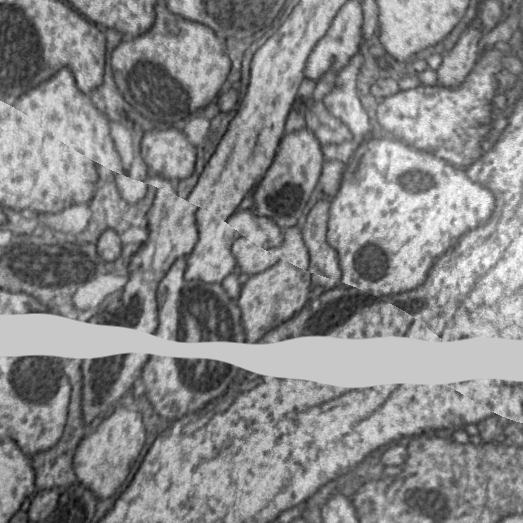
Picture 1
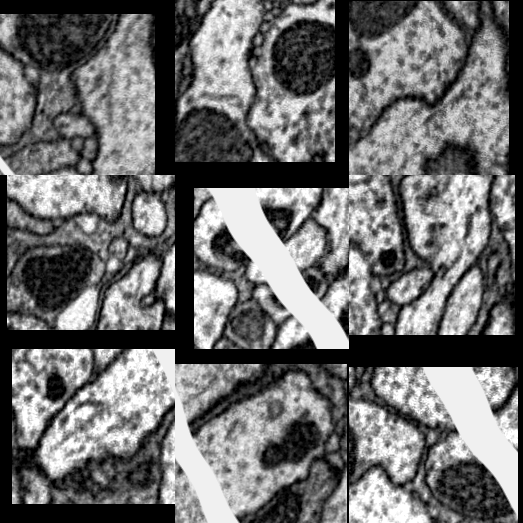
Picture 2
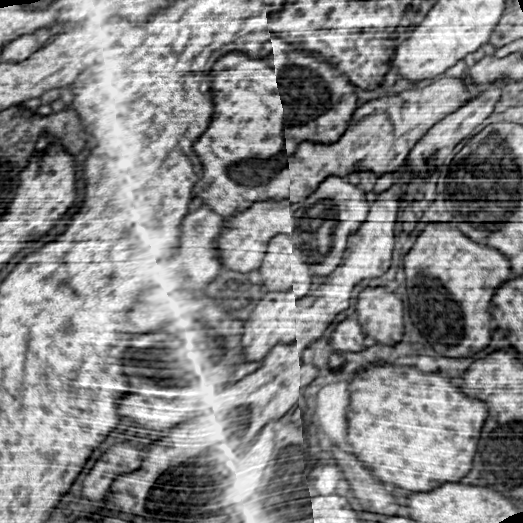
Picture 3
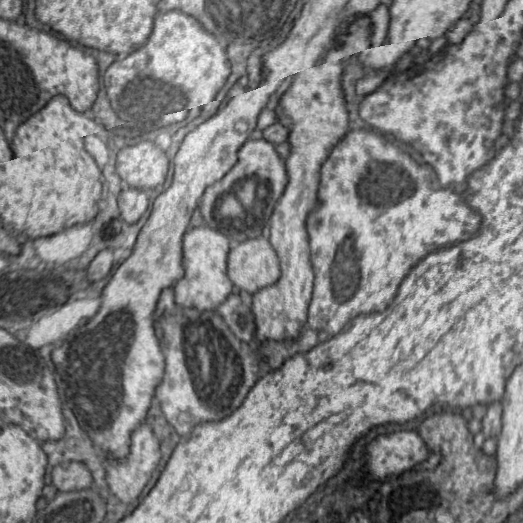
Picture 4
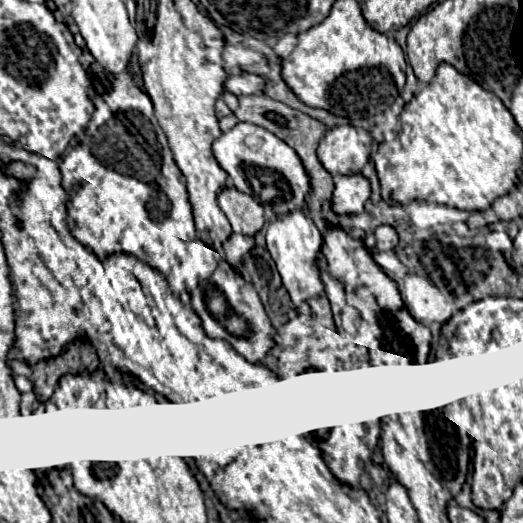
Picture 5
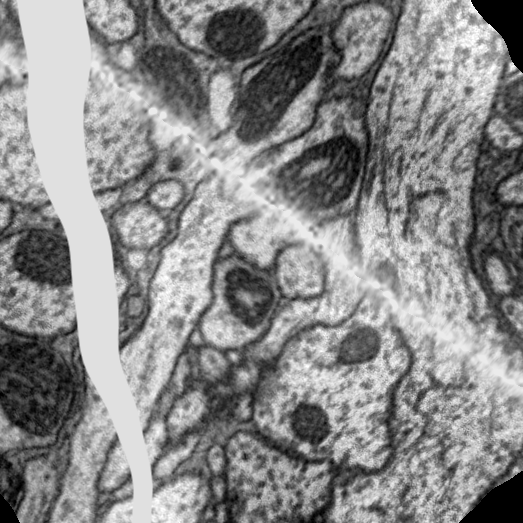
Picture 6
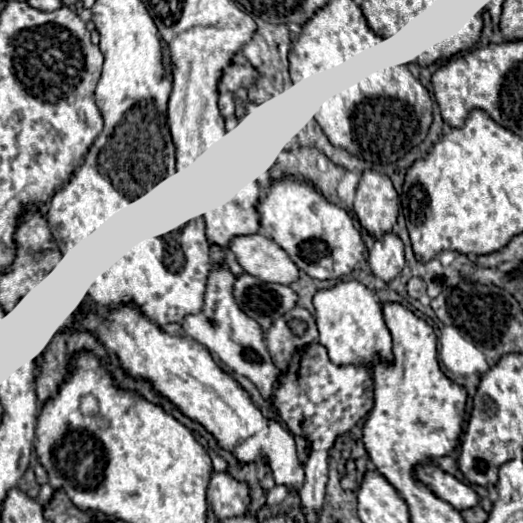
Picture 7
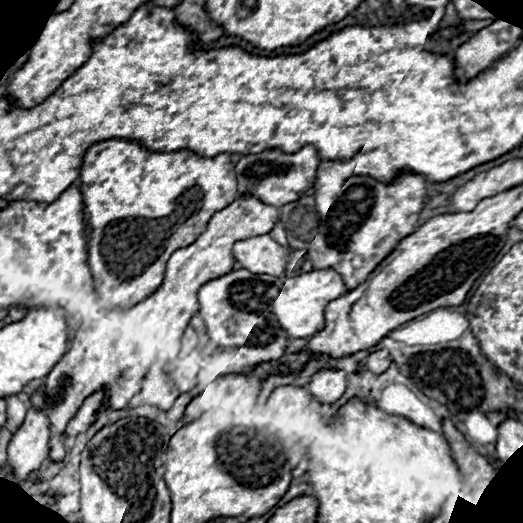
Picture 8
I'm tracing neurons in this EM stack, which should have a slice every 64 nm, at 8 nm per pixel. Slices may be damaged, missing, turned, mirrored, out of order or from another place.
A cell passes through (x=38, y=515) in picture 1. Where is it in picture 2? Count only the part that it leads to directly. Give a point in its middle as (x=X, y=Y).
(x=409, y=286)

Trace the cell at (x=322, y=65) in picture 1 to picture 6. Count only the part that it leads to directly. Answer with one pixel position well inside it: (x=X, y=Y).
(x=154, y=442)

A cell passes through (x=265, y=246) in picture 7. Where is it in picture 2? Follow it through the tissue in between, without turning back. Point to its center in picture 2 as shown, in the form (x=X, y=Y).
(x=307, y=245)

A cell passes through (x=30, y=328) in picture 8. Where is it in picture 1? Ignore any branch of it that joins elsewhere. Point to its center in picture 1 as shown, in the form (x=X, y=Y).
(x=424, y=3)

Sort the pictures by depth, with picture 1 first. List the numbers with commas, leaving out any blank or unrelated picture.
1, 6, 4, 3, 8, 5, 2, 7

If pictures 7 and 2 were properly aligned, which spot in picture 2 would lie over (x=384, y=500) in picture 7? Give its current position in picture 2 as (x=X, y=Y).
(x=461, y=301)

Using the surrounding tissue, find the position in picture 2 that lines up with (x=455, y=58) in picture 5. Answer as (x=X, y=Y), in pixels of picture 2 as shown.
(x=362, y=461)

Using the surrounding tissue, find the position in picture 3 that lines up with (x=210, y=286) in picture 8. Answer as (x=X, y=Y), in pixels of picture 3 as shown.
(x=323, y=186)

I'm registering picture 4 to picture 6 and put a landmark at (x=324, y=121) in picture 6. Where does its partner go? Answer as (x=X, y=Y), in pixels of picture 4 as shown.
(x=168, y=384)

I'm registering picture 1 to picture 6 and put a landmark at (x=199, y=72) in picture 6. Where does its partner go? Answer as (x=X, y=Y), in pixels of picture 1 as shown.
(x=56, y=291)

